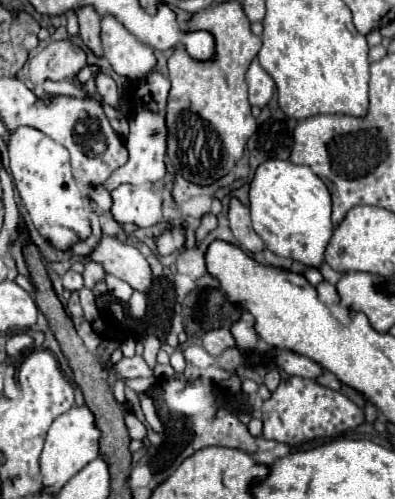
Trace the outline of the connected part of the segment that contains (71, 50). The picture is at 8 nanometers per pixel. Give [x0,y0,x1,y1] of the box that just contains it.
[27,39,87,83]

